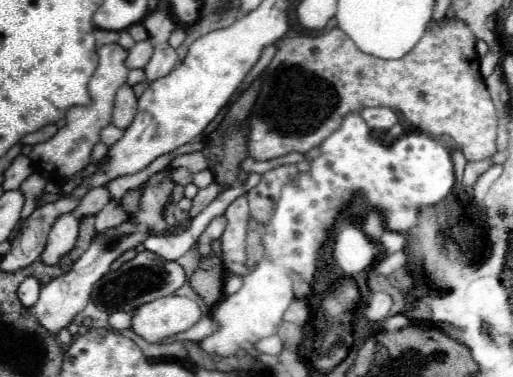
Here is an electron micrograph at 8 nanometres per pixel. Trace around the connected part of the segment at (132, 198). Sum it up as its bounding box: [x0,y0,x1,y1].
[120,188,140,214]

